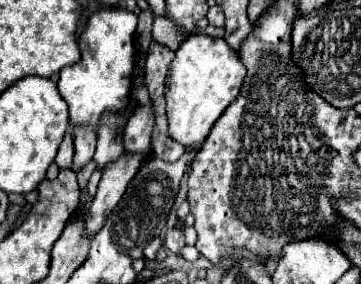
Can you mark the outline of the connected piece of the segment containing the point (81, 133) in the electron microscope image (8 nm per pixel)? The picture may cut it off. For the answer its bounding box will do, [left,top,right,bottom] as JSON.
[73,126,97,172]

